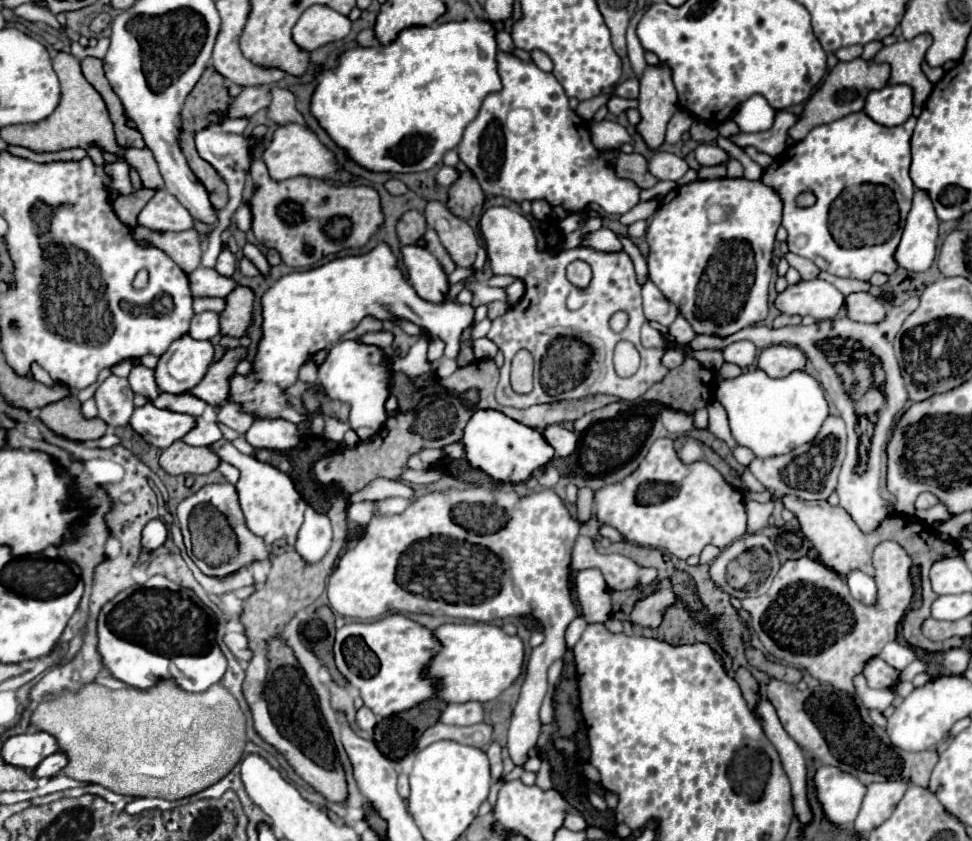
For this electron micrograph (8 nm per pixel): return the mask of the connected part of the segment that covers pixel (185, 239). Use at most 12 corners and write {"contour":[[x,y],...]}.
{"contour":[[136,227],[140,245],[164,251],[184,273],[200,265],[194,229],[150,231]]}

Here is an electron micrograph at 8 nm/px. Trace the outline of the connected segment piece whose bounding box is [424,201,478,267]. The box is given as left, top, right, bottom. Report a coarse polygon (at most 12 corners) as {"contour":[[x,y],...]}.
{"contour":[[438,201],[426,205],[428,227],[438,233],[458,267],[472,267],[478,237],[466,221]]}

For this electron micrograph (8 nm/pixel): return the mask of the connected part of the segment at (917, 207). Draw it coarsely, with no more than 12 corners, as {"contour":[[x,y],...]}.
{"contour":[[914,193],[896,263],[926,271],[936,255],[938,217]]}

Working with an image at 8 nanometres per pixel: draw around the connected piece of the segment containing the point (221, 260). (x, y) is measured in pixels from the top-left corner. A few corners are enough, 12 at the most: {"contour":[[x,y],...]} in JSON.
{"contour":[[222,245],[216,267],[220,275],[232,277],[236,259],[228,245]]}

